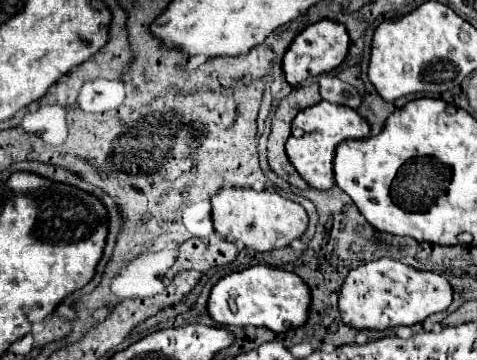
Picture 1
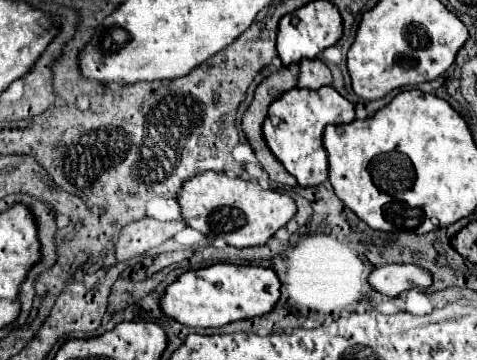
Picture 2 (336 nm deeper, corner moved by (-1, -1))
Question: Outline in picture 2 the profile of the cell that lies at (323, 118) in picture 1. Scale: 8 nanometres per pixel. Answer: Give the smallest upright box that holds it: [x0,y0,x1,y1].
[263,87,355,187]

